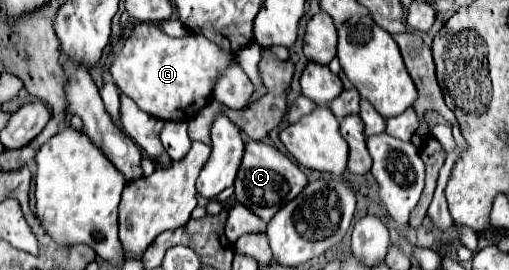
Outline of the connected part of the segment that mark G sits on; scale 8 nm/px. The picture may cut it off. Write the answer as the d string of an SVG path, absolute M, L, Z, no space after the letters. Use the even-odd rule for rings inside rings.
M153 23L133 25L131 35L123 39L121 49L109 65L109 73L121 93L131 97L139 109L163 121L187 121L193 107L197 115L211 101L215 77L227 65L227 57L219 53L217 45L193 33L177 39L169 37Z

